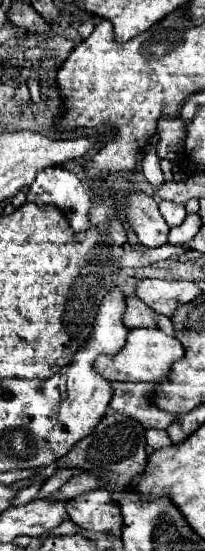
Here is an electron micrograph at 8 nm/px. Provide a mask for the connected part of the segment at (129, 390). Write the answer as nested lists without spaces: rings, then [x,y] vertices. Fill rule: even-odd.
[[[113,383],[113,397],[111,397],[111,407],[117,413],[125,413],[133,419],[137,419],[141,425],[157,427],[157,429],[167,429],[175,415],[165,413],[157,409],[149,395],[153,391],[155,383]]]

